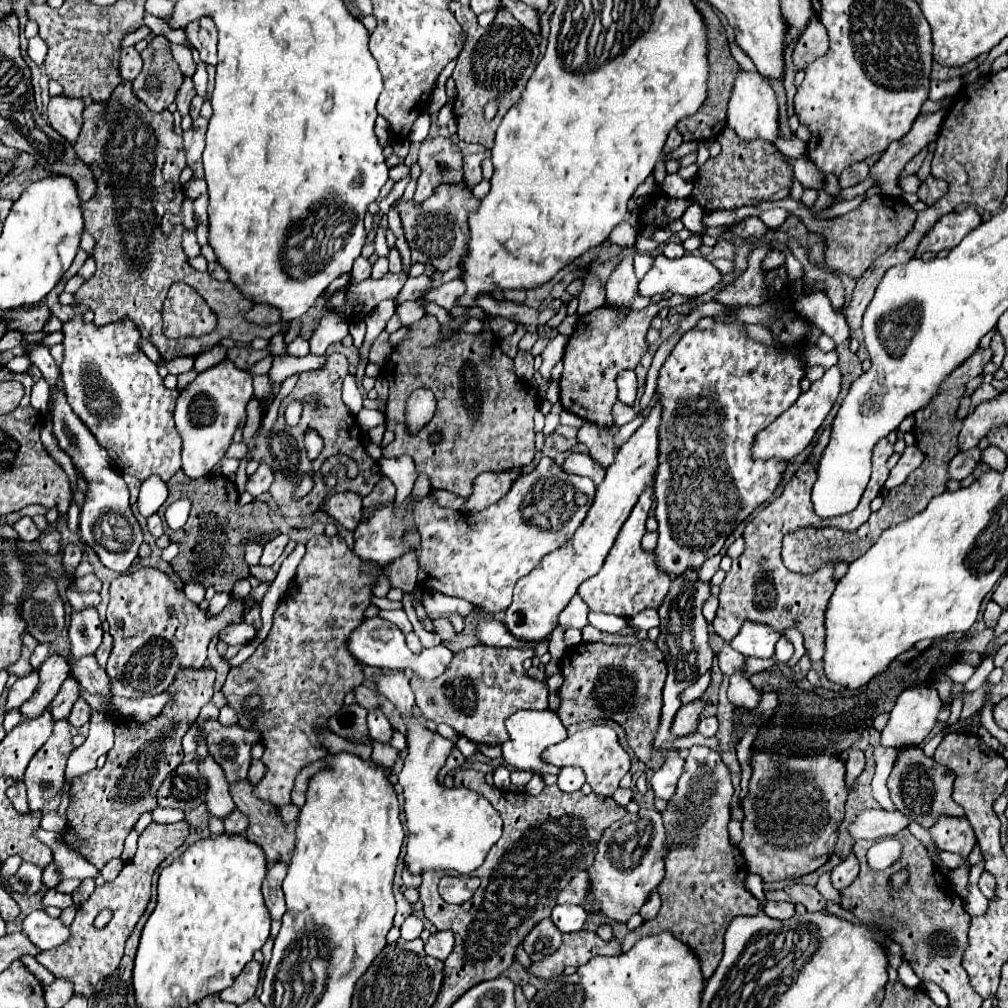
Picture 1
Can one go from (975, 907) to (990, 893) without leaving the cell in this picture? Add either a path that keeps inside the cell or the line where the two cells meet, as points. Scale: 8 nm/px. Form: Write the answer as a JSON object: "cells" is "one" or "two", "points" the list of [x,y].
{"cells":"two","points":[[985,869],[982,872],[982,876],[980,876],[979,887],[982,894],[990,901]]}

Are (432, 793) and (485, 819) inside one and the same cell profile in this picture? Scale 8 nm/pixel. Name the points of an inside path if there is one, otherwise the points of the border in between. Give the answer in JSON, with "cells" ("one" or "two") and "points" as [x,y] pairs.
{"cells":"one","points":[[474,821]]}

